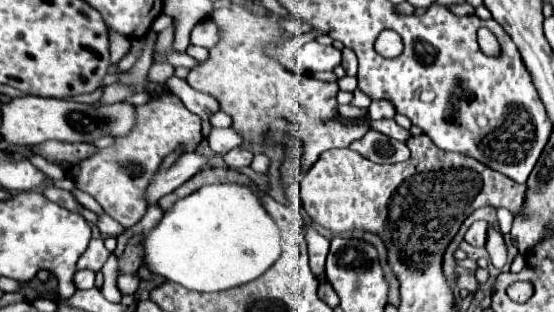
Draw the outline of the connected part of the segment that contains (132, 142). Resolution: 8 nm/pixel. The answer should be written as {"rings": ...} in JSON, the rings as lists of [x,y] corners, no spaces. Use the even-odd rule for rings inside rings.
{"rings":[[[176,95],[156,97],[138,107],[138,123],[126,137],[118,137],[116,145],[100,149],[80,163],[76,185],[92,195],[100,207],[122,227],[132,227],[146,215],[150,207],[146,201],[146,189],[152,181],[152,171],[158,169],[160,161],[170,151],[194,151],[203,140],[201,125],[202,119],[190,113]]]}

